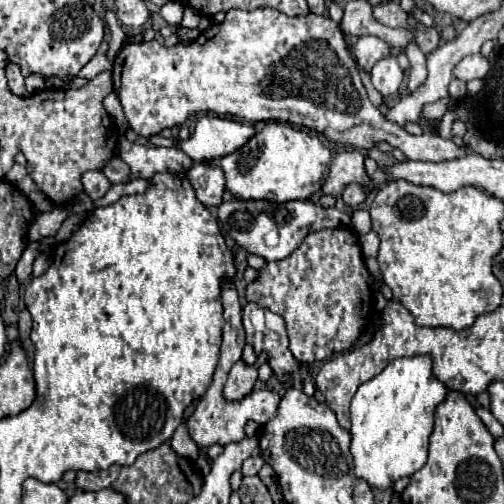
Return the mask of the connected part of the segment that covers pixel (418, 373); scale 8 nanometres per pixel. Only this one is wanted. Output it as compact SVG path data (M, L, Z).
M413 356L397 358L389 362L383 372L379 372L369 382L361 384L351 400L351 454L353 470L357 478L363 478L373 488L389 488L397 478L411 476L425 466L429 436L433 432L435 408L445 400L449 388L439 382L431 372L431 356Z

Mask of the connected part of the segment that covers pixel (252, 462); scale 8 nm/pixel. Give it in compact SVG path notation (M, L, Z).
M249 458L249 460L245 460L241 472L243 472L243 476L255 476L261 470L261 466L263 466L263 458Z

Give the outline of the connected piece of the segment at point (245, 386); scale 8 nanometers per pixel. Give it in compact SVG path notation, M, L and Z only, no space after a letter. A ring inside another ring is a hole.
M243 360L235 362L233 368L229 370L227 382L223 386L225 400L231 400L233 402L233 400L245 398L253 390L255 382L257 382L257 368L245 364Z

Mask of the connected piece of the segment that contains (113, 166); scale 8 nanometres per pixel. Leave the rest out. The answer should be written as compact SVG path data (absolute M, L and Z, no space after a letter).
M115 156L115 158L103 168L103 174L109 178L111 184L121 184L121 182L129 182L129 180L131 180L131 170L129 170L129 166L127 166L119 156Z

